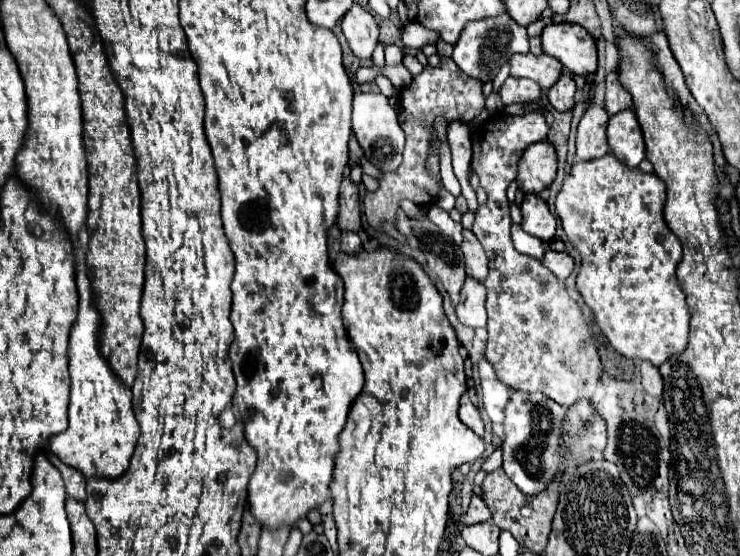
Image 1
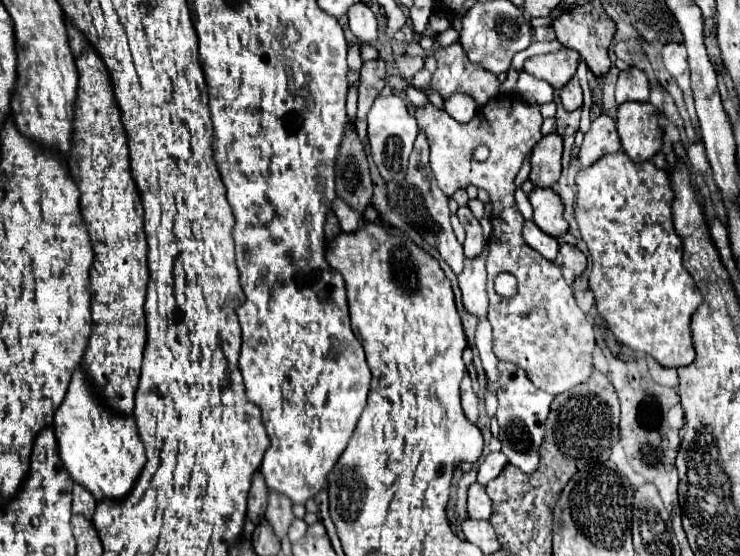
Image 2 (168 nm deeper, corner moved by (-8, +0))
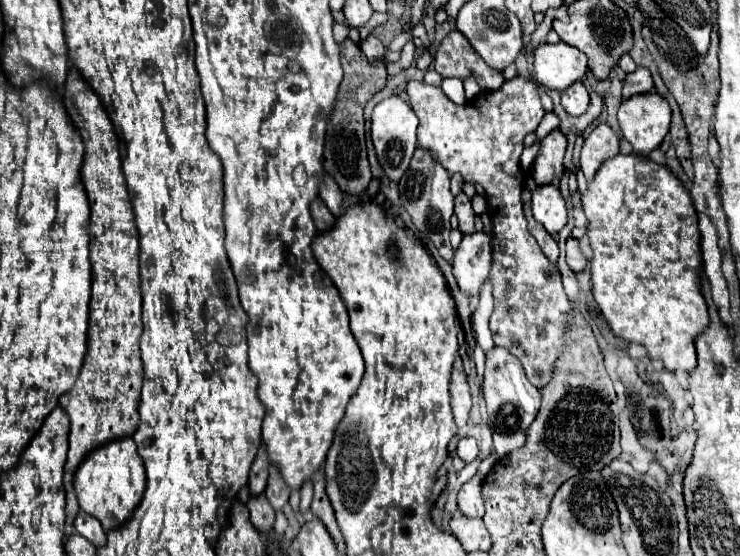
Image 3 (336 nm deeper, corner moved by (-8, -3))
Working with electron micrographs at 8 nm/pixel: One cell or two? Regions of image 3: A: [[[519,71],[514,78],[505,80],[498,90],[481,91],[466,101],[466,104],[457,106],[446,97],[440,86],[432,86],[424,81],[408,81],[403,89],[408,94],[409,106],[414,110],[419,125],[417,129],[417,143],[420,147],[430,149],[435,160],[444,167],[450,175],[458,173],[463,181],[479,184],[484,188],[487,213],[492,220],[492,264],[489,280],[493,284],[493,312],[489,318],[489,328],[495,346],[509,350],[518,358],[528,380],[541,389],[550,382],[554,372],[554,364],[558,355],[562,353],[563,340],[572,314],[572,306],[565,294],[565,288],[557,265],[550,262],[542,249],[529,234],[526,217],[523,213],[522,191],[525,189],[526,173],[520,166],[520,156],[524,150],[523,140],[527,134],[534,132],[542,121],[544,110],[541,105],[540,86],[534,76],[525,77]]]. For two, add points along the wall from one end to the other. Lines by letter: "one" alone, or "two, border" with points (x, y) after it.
A: one

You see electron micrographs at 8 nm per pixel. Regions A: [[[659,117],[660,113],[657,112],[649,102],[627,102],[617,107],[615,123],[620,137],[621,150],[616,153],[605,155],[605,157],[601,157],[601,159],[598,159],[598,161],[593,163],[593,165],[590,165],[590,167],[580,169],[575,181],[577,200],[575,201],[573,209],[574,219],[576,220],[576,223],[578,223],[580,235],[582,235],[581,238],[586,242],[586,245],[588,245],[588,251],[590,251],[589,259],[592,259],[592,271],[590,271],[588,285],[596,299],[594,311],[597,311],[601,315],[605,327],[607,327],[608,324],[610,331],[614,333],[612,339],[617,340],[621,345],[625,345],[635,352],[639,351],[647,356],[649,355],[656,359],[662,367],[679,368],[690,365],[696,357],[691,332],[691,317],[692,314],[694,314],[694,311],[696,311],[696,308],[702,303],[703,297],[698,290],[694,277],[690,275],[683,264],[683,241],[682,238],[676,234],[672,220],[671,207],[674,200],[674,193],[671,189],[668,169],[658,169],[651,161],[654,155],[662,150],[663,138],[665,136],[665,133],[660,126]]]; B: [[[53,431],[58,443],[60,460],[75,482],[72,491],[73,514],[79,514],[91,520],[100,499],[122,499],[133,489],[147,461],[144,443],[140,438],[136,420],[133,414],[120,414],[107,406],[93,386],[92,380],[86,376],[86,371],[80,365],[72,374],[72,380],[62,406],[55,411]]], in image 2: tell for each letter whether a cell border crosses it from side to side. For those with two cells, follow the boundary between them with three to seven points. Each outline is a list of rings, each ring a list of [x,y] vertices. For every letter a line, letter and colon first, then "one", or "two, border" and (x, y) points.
A: two, border (621, 150), (635, 162), (650, 161)
B: two, border (75, 483), (81, 484), (93, 496), (96, 502)

